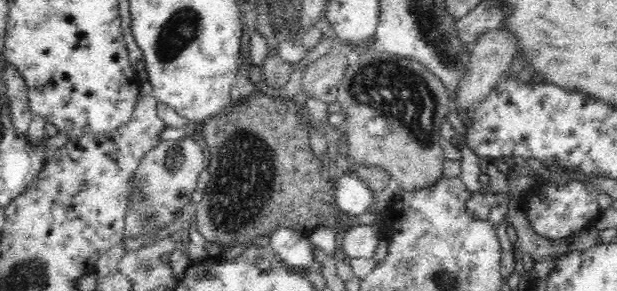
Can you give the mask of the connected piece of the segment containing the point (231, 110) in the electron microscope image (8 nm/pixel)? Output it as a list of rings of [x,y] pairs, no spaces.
[[[260,94],[254,98],[241,100],[223,107],[203,122],[201,134],[205,138],[203,148],[207,168],[211,172],[211,180],[203,192],[203,200],[195,204],[193,222],[196,231],[207,243],[215,243],[220,247],[233,247],[245,244],[259,244],[259,240],[267,240],[277,228],[293,228],[310,236],[317,228],[324,226],[329,230],[349,230],[363,224],[373,224],[371,214],[349,215],[337,206],[334,184],[325,180],[322,160],[315,157],[309,148],[311,134],[298,124],[301,113],[309,115],[304,105],[295,116],[283,116],[283,103],[272,102],[267,95]]]

